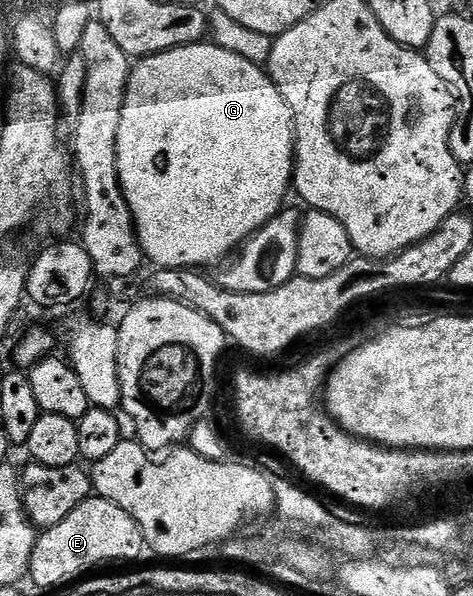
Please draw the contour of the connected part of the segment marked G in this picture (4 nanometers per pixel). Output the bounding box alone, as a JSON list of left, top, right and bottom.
[117,44,295,270]

